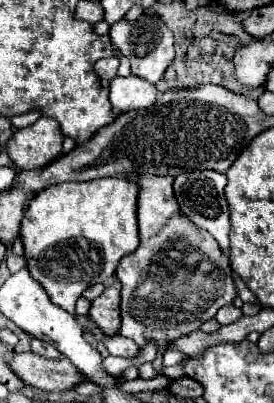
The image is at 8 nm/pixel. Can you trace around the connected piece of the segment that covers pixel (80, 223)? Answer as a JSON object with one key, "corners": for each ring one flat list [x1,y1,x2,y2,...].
{"corners":[[97,178,89,182,59,182,35,194,21,220,21,244,31,276,45,288,49,300,75,316,93,338,101,340,111,356,133,358,141,348,121,336,105,336,87,316,75,314,75,300,93,284,115,274,119,260,135,252,139,186,127,178]]}

